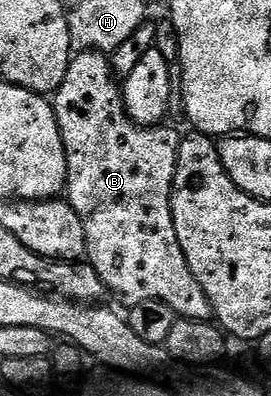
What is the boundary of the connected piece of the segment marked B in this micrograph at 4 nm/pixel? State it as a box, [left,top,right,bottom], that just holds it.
[52,50,212,320]

